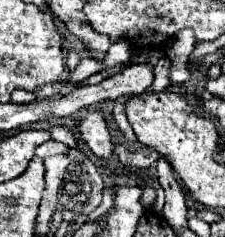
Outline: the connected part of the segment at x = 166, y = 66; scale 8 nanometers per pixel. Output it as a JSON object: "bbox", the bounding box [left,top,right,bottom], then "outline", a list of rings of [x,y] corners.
{"bbox":[146,58,172,94],"outline":[[[162,58],[162,60],[158,60],[158,64],[154,66],[154,86],[152,86],[150,90],[146,90],[146,94],[152,94],[152,92],[162,92],[162,90],[166,90],[166,86],[170,84],[170,80],[168,80],[170,66],[172,66],[172,62],[170,62],[168,58]]]}

